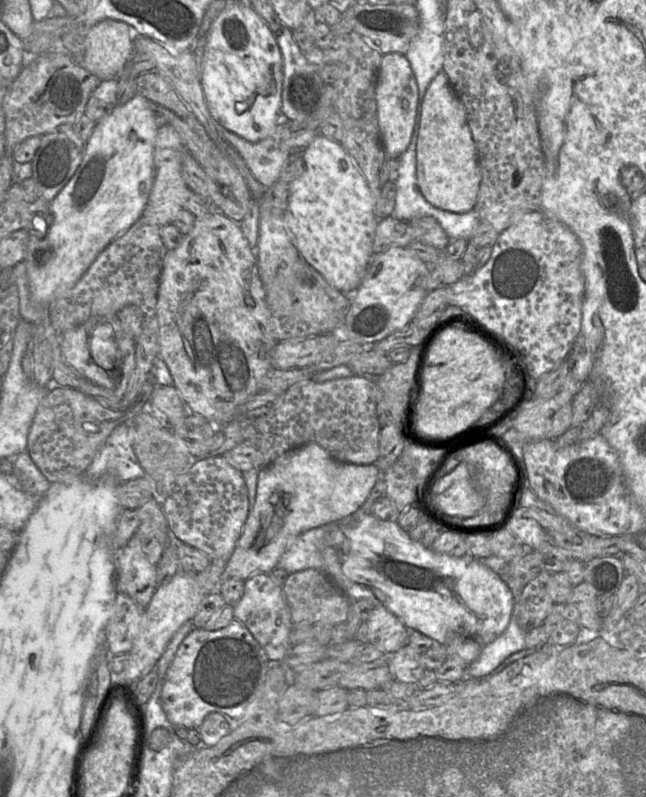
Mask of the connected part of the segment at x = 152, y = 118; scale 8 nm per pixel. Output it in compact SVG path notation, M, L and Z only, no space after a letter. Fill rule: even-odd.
M136 94L125 104L118 104L112 112L96 123L85 143L80 166L66 186L50 202L48 221L34 218L31 221L29 242L24 257L30 291L35 302L48 305L60 293L71 289L87 271L97 256L119 235L128 230L140 217L147 205L155 176L154 148L161 125L147 99ZM39 254L43 267L36 267L34 256Z

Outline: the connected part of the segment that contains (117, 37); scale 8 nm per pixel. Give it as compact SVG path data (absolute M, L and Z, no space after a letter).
M104 19L84 38L83 67L101 81L118 77L134 56L135 32L124 22Z

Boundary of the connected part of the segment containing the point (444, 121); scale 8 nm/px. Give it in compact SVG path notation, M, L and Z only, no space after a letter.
M441 70L429 84L420 116L416 146L416 175L420 192L437 208L454 213L473 210L481 181L478 152L468 125L465 107L444 71Z

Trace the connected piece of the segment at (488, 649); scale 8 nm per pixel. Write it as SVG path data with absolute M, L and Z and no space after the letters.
M512 617L505 631L483 645L479 656L467 667L465 678L482 678L492 674L512 654L525 649L524 632Z

